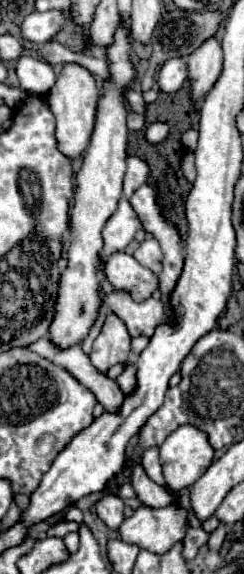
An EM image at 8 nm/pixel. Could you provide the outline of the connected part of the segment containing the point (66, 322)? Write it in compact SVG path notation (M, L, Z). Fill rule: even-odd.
M123 27L117 29L115 41L107 47L107 57L109 57L109 69L111 69L111 79L103 83L105 91L99 99L97 107L97 119L95 119L95 129L91 137L91 145L85 153L83 167L77 173L77 187L75 187L75 203L73 203L73 213L71 213L71 247L67 251L69 255L69 265L61 273L59 281L59 299L55 305L55 319L51 323L51 339L59 347L71 347L77 345L83 337L87 337L91 325L95 323L97 311L99 311L99 289L105 281L103 275L103 263L97 257L103 239L101 239L101 229L105 221L113 215L117 209L117 203L121 199L121 183L125 175L125 159L127 159L127 109L125 109L125 89L127 83L133 81L135 77L135 67L131 63L131 39Z

